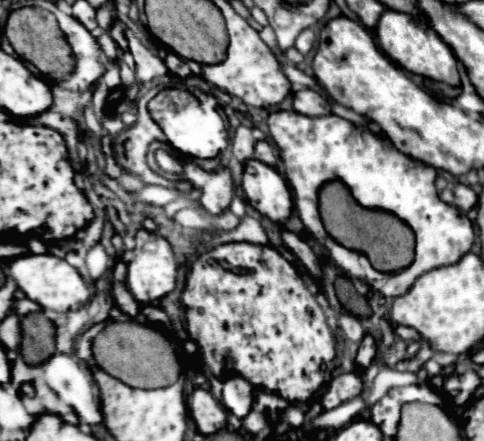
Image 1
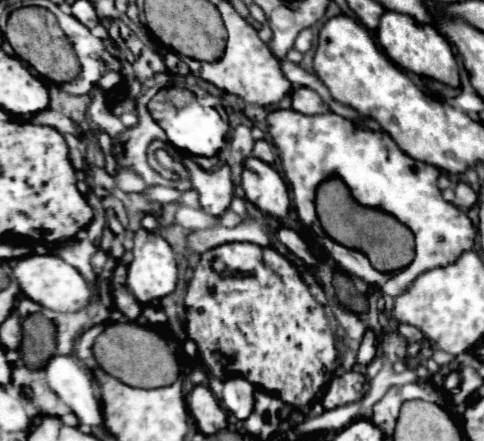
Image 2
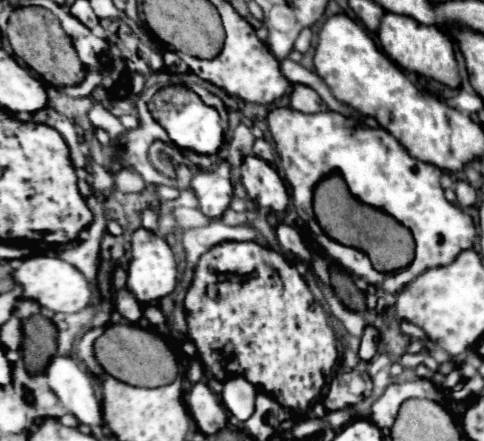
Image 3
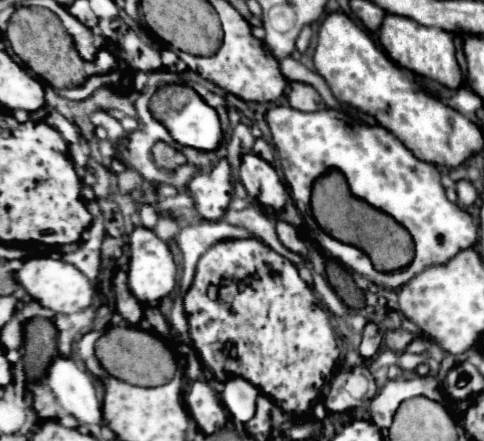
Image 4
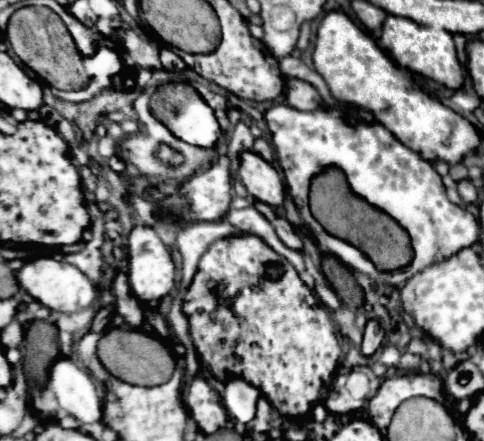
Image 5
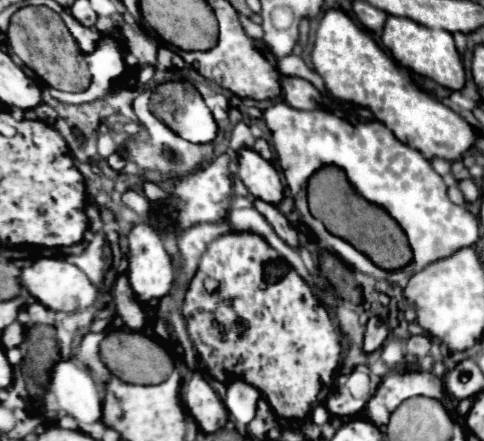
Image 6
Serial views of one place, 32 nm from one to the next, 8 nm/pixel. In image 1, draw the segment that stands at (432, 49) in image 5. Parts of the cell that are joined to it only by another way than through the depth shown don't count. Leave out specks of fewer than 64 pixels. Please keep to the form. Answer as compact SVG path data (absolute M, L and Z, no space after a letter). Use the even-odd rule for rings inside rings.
M386 10L378 20L376 40L378 40L380 48L384 50L384 54L392 62L402 66L404 70L438 80L438 82L444 82L444 84L450 84L450 86L460 86L456 56L452 54L450 46L430 28L430 24L426 20L420 20L412 14Z

